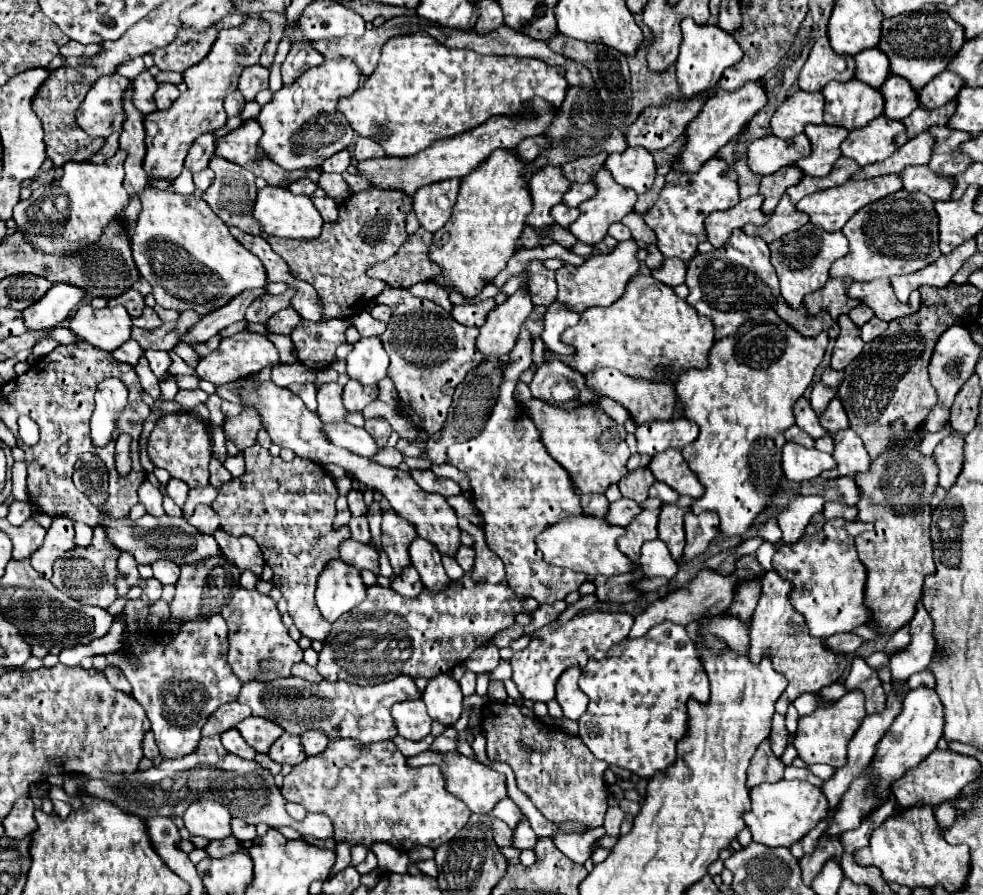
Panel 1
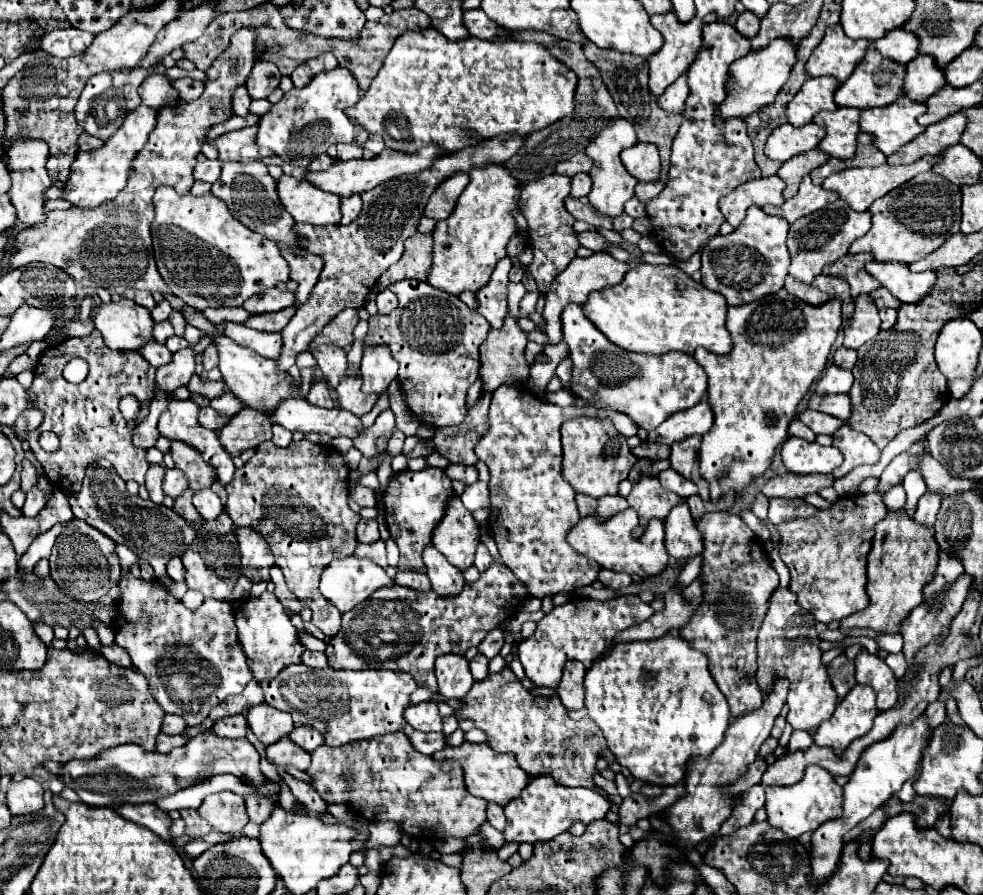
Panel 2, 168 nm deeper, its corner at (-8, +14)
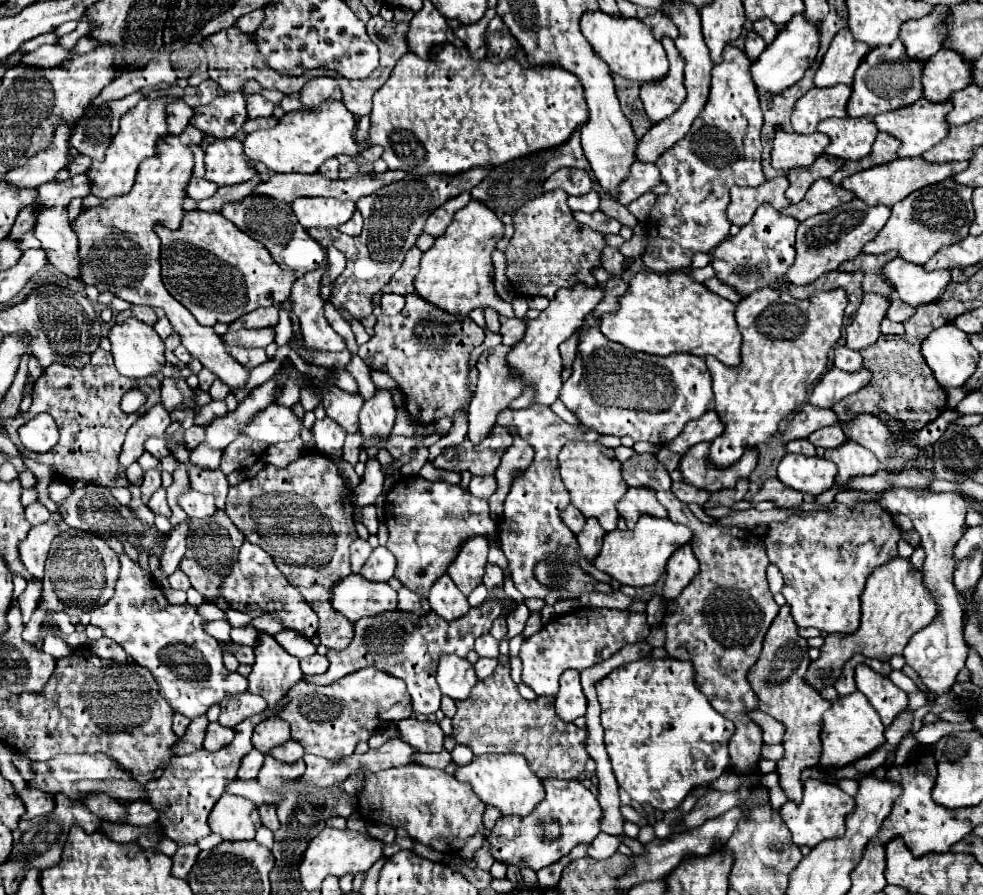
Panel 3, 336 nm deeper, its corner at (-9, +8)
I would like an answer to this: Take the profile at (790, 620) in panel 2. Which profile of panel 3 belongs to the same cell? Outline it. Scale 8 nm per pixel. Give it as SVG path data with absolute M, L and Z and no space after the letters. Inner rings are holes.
M784 604L778 616L774 618L770 630L766 632L762 654L754 664L754 668L750 668L748 680L760 700L760 710L786 724L786 736L782 742L786 754L782 760L778 760L776 770L780 774L780 786L784 788L788 800L794 802L802 800L802 782L800 782L802 770L810 766L818 766L822 716L832 706L830 700L822 698L820 692L806 682L804 676L808 666L810 666L808 640L798 634L798 626L792 620L790 606Z

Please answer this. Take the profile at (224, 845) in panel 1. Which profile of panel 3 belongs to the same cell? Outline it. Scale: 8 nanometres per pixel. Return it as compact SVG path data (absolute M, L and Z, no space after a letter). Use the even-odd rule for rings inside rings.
M180 846L176 850L176 854L172 856L172 872L178 878L186 878L190 868L194 866L194 860L198 860L198 848L196 846Z

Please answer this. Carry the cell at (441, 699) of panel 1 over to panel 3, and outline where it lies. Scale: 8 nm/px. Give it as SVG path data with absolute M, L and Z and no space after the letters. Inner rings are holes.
M442 656L438 664L436 680L442 694L454 700L468 700L476 684L472 664L466 658L458 658L458 656Z

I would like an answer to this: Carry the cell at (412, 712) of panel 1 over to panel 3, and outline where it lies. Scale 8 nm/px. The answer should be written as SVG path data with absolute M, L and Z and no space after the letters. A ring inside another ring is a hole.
M406 718L398 722L398 730L402 734L402 740L412 744L420 752L440 752L442 750L444 732L440 730L436 722Z

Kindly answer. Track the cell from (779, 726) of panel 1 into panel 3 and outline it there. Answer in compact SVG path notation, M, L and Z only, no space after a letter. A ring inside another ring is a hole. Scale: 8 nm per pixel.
M760 710L750 712L750 718L762 728L762 740L766 744L782 744L786 728L780 720L774 720L772 716L768 716L766 712L760 712Z

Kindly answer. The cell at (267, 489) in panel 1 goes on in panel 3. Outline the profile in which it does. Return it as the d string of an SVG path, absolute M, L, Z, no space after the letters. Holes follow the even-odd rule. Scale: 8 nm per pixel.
M310 452L286 468L266 464L254 478L230 486L226 514L248 542L264 548L272 556L278 570L318 614L320 642L326 648L346 648L354 636L354 626L330 608L330 584L334 584L338 576L352 572L348 544L352 538L358 538L358 534L354 528L352 490L346 488L336 462L326 454ZM270 528L282 528L282 532L272 532ZM302 528L316 530L306 532Z

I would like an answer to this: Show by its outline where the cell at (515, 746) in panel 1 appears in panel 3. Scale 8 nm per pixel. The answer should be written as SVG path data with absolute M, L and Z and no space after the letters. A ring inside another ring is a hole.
M498 666L490 678L476 682L470 700L456 702L456 708L452 736L458 744L470 746L474 754L518 752L528 760L532 772L540 776L540 780L580 780L584 776L590 758L586 752L588 730L560 720L554 712L554 698L538 696L534 702L524 700L510 678L508 666Z

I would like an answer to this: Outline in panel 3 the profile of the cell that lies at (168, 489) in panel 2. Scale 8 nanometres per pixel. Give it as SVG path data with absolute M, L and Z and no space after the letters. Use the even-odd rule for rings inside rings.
M158 488L156 492L154 492L154 496L150 498L150 504L148 504L148 508L154 512L154 514L162 514L162 516L172 516L172 510L170 510L170 506L168 506L168 502L166 502L166 490L164 488Z

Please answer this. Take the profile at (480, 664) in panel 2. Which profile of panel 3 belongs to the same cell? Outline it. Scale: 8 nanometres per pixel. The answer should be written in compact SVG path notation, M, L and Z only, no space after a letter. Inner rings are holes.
M480 658L480 660L474 664L476 678L478 678L478 680L484 680L484 678L492 676L492 672L496 670L496 666L498 666L498 660L496 660L496 658Z

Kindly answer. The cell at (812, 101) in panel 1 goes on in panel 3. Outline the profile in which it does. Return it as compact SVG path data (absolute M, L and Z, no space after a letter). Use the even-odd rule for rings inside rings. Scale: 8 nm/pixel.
M838 84L834 88L812 88L808 90L794 106L792 128L798 134L812 134L824 118L842 118L846 116L846 102L852 88Z

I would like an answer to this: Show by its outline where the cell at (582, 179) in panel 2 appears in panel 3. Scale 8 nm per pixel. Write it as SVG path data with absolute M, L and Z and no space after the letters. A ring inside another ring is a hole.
M590 190L588 194L584 194L584 196L570 196L568 198L568 204L570 204L570 210L582 210L582 212L594 212L594 210L598 210L598 206L600 206L600 196L598 196L598 192L594 192L594 190Z

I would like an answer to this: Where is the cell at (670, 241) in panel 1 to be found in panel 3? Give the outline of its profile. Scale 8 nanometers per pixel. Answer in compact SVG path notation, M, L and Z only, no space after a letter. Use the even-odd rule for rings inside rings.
M726 46L722 62L712 68L710 96L690 129L670 150L666 150L656 166L668 192L656 198L650 214L654 236L648 236L644 264L654 272L674 272L688 268L696 252L712 252L730 230L726 206L730 204L732 186L760 186L764 182L760 166L760 128L762 110L750 80L750 60L736 46Z

